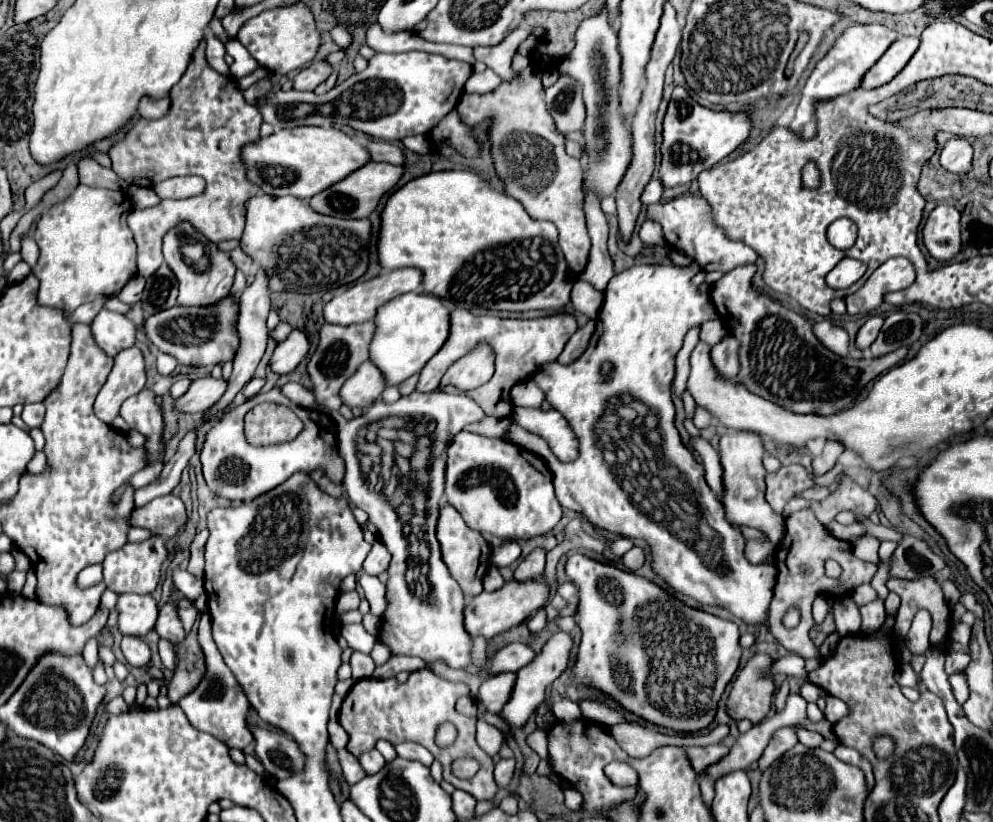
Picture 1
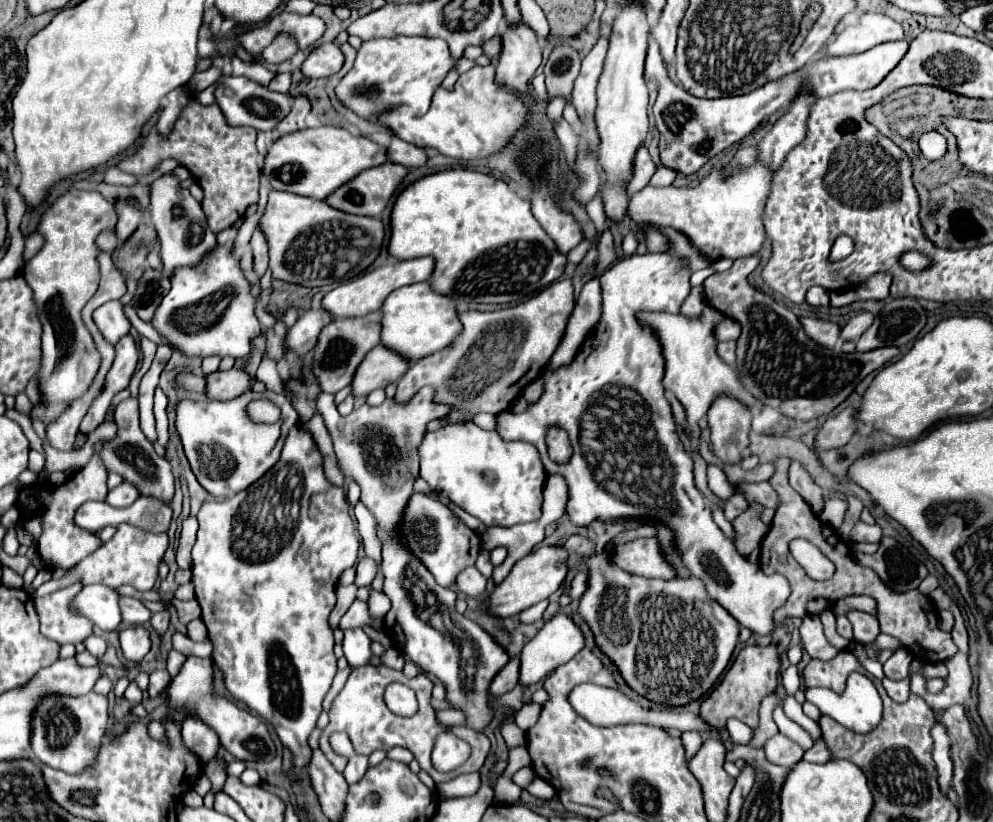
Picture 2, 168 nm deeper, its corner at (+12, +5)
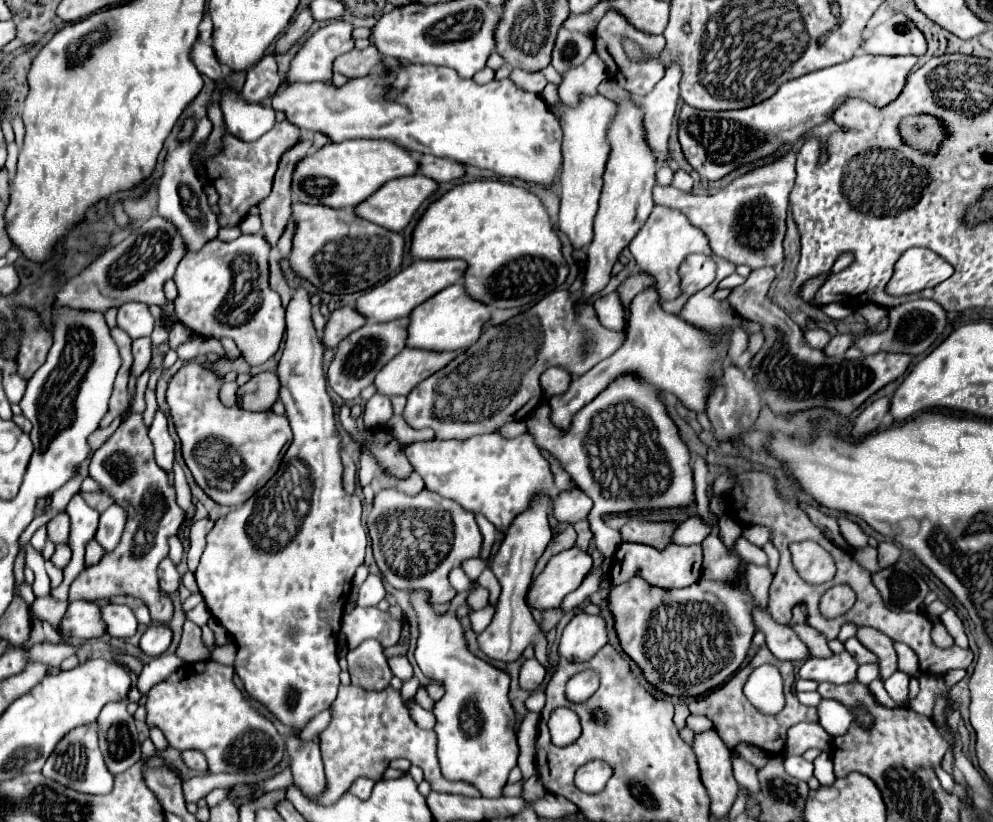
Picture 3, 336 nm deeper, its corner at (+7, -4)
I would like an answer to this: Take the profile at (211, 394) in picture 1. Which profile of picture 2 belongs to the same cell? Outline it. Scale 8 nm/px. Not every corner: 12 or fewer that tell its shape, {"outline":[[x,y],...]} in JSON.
{"outline":[[243,369],[207,375],[207,395],[231,401],[251,391],[253,377]]}

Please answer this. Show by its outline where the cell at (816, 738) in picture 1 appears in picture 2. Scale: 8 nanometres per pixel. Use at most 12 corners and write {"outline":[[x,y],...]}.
{"outline":[[781,733],[767,739],[767,761],[793,767],[803,749]]}

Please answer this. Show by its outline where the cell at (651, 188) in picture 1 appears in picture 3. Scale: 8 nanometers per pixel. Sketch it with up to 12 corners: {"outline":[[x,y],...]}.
{"outline":[[684,170],[674,172],[672,186],[690,192],[692,178]]}

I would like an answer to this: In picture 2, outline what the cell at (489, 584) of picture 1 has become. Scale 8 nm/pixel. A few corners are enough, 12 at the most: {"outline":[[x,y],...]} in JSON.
{"outline":[[467,567],[455,585],[467,597],[479,597],[487,579],[477,567]]}

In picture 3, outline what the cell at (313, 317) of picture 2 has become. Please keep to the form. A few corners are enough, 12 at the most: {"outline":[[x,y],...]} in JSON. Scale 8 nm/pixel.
{"outline":[[354,308],[330,314],[320,336],[326,350],[364,324]]}

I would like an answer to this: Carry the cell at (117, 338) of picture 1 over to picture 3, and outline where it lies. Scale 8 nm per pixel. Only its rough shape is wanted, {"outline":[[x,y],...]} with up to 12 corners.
{"outline":[[146,304],[118,308],[116,324],[132,340],[150,336],[154,316]]}

